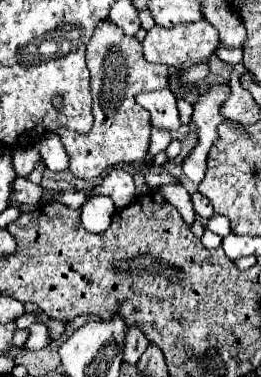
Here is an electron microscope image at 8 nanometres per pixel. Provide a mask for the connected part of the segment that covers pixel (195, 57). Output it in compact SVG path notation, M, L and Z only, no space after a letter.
M201 19L195 23L179 23L169 29L155 25L153 29L147 31L141 45L143 45L143 55L147 61L163 63L163 65L179 69L179 67L191 67L195 63L207 61L213 55L215 47L219 45L219 35L215 27L211 27L205 19Z

